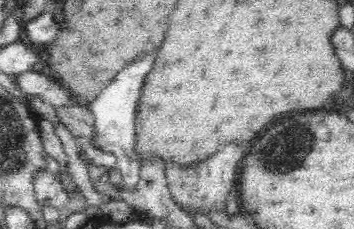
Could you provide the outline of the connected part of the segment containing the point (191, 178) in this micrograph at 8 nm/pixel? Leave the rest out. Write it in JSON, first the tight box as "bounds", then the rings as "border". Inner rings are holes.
{"bounds":[165,143,244,213],"border":[[[228,143],[222,145],[220,151],[216,151],[212,157],[206,157],[202,161],[180,165],[177,161],[165,162],[165,176],[169,192],[174,201],[187,213],[189,211],[206,213],[208,208],[225,208],[228,191],[232,183],[236,183],[236,165],[244,157],[244,149],[240,145]]]}

